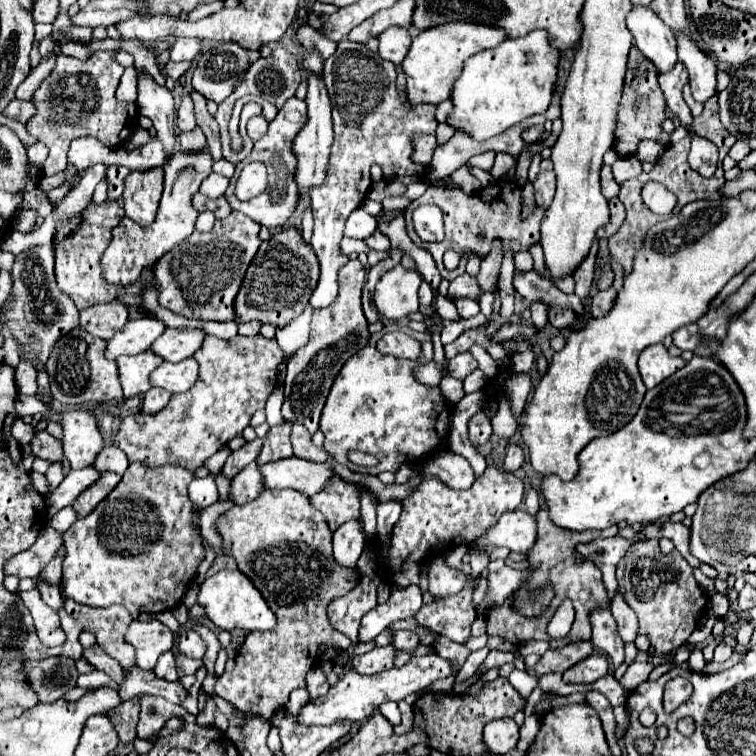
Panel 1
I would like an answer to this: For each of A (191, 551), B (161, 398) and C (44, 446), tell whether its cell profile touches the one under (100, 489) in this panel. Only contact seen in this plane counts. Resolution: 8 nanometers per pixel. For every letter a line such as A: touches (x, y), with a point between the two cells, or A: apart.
A: touches (103, 499)
B: apart
C: apart

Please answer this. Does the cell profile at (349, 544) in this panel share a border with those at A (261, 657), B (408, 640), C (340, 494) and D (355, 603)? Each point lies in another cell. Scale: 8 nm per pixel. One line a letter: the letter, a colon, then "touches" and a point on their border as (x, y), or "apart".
A: touches (334, 559)
B: apart
C: touches (346, 522)
D: touches (358, 558)

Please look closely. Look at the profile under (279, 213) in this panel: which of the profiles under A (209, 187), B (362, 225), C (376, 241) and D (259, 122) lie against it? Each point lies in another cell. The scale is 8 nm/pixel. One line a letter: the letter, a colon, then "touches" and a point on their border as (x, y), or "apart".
A: touches (226, 188)
B: apart
C: apart
D: touches (264, 134)

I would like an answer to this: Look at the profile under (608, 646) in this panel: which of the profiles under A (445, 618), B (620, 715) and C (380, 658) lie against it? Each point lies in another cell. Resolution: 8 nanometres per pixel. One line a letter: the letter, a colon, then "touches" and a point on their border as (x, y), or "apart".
A: apart
B: apart
C: apart

